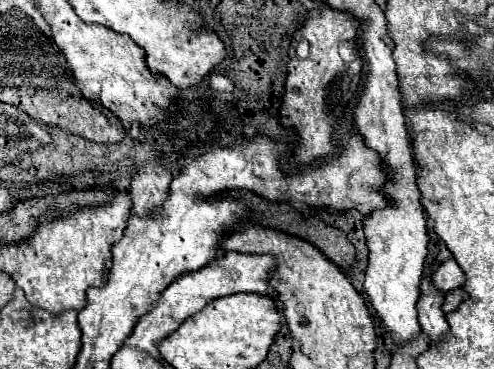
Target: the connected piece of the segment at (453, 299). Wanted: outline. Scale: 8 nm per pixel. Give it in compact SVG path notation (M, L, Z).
M456 288L456 290L452 290L450 294L446 294L446 302L444 302L442 310L448 314L448 312L456 310L456 308L460 306L462 300L466 300L466 292L464 292L464 288Z

